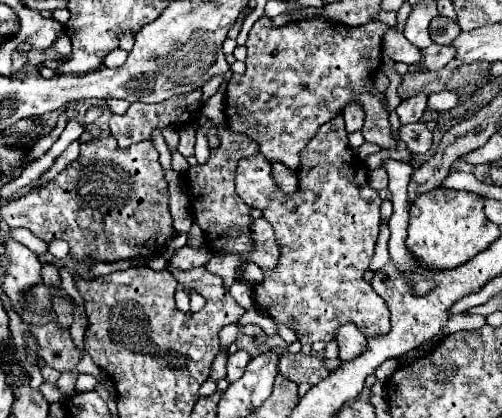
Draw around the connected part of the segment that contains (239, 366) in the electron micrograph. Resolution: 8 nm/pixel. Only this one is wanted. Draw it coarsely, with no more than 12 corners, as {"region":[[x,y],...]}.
{"region":[[239,350],[227,360],[227,382],[239,380],[249,354]]}

